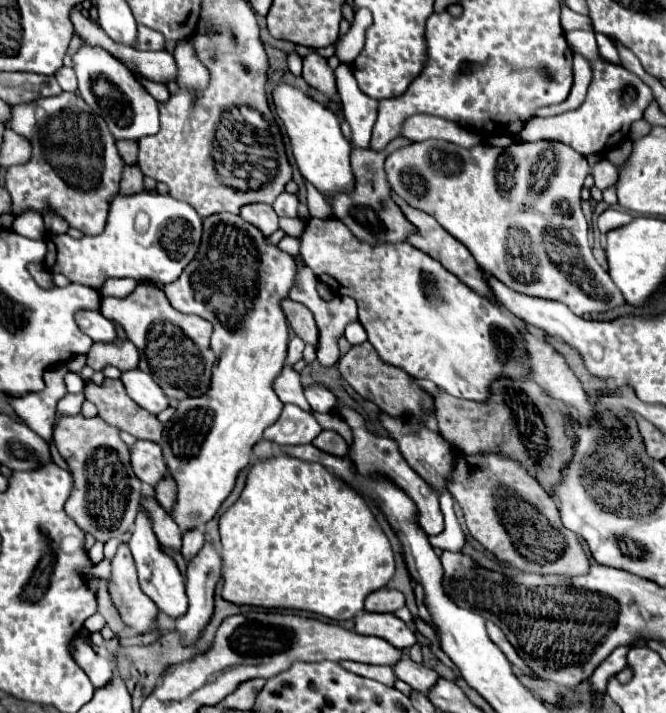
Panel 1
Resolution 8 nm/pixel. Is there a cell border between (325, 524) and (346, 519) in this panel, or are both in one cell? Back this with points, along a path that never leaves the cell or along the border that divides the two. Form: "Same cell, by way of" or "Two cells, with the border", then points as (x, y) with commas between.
Same cell, by way of (332, 513), (345, 518)

